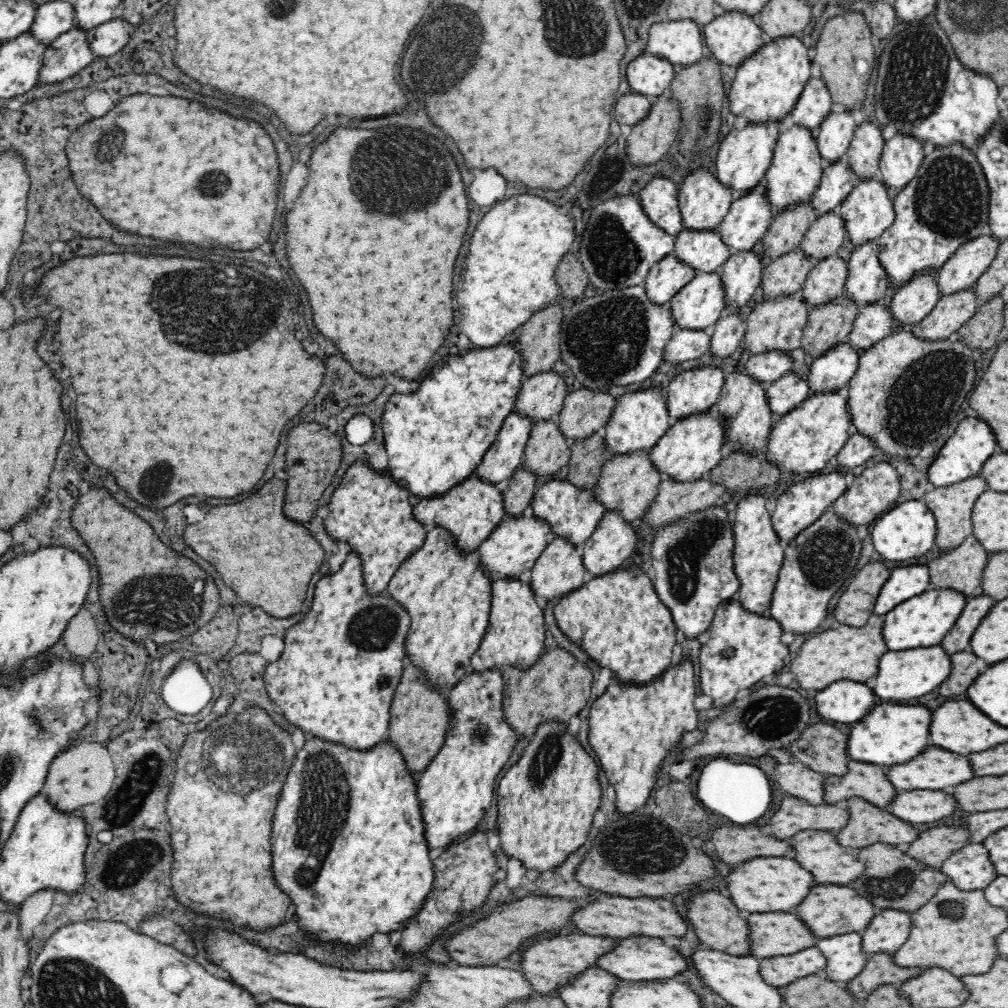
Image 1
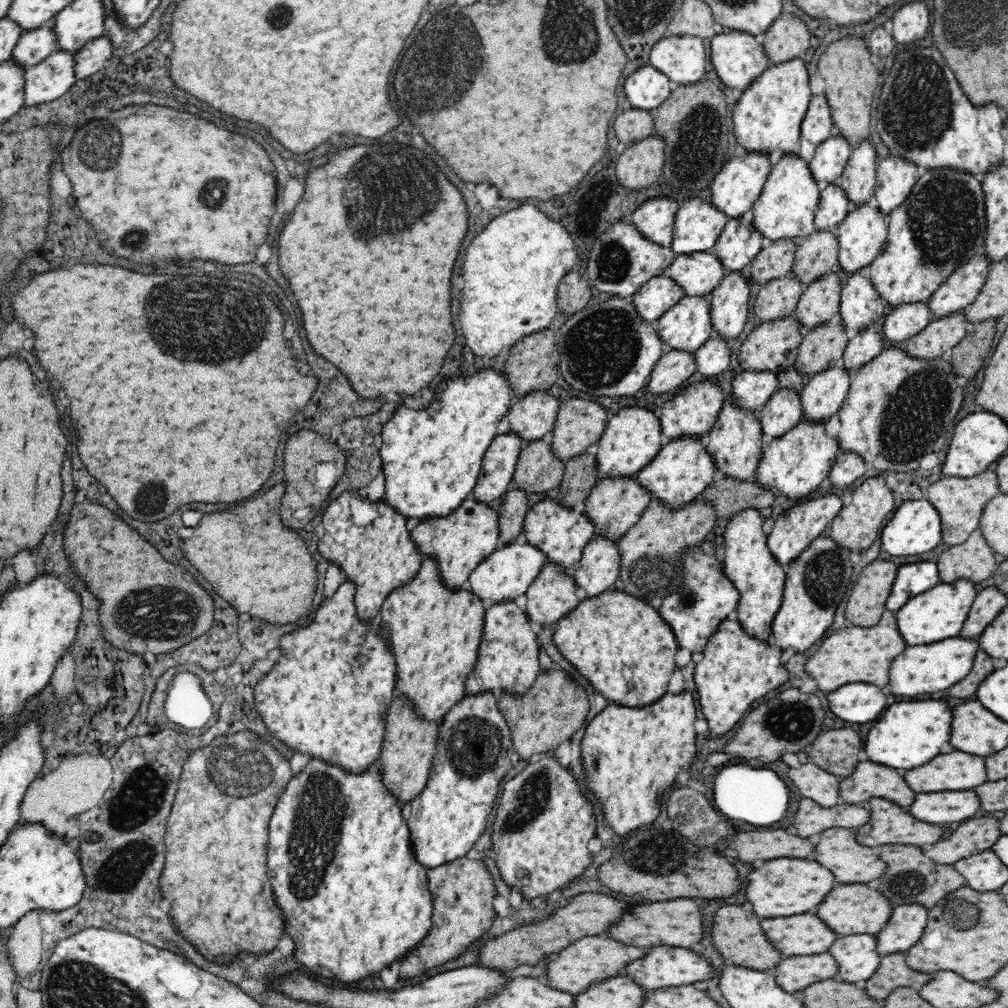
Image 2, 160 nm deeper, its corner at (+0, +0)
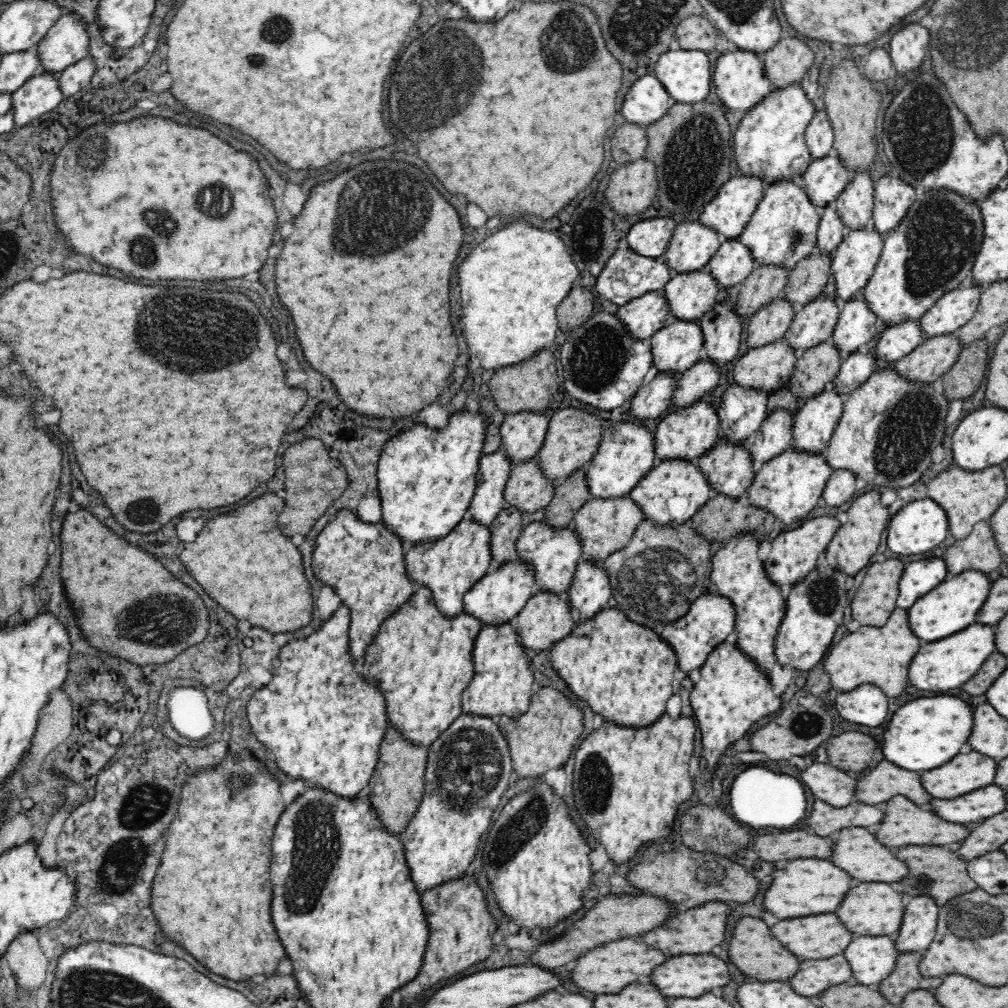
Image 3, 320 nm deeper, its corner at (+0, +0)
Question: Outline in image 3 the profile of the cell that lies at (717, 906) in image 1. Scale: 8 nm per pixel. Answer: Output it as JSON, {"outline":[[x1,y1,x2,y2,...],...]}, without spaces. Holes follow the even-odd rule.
{"outline":[[744,917,734,928,730,940,729,955,734,964,748,977,757,978,762,982,791,982,791,978,799,971,802,961,796,954,788,952,779,940,770,932,770,928,758,918]]}

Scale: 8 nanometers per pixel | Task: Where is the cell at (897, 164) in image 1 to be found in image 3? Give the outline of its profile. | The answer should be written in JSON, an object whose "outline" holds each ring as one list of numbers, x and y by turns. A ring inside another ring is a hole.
{"outline":[[884,176,874,190,874,210,871,227,882,238,891,233,907,215,916,200,916,191,898,177]]}

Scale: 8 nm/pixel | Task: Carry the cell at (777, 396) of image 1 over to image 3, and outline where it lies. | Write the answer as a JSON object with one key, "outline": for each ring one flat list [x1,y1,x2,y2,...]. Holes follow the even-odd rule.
{"outline":[[776,410,766,417,748,443,754,474,792,445,793,415,785,410]]}

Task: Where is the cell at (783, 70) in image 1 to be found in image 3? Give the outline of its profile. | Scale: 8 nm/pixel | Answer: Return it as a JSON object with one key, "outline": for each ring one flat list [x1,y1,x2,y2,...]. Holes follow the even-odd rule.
{"outline":[[790,85,785,89,770,91,750,112,744,115,736,134,733,138,733,155,742,175,762,179,765,187,774,186,780,181,793,181,798,174,804,174,808,166,812,164,810,152,805,142,806,128,810,126,816,111,810,100,806,97,800,85]]}

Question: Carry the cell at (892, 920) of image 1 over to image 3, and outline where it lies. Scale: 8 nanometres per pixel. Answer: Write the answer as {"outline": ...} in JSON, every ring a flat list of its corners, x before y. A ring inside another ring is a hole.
{"outline":[[931,896,907,898,904,918,894,937,902,953,924,952,932,944,937,929,939,904]]}

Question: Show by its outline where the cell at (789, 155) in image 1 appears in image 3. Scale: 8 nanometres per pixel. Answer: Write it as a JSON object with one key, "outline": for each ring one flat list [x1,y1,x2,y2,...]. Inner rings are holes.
{"outline":[[780,181,765,188,762,201,737,238,748,247,748,252,757,267,776,266,792,272,800,260,817,252,817,230,820,216,808,199,804,188,798,188,794,181]]}

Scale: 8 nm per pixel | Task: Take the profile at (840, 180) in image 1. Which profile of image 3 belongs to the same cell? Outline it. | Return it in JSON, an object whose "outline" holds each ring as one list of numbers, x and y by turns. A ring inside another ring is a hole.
{"outline":[[834,204,825,209,823,218,819,220,816,248,818,253,832,258,836,247,844,240,848,232,844,230,842,221,838,219]]}

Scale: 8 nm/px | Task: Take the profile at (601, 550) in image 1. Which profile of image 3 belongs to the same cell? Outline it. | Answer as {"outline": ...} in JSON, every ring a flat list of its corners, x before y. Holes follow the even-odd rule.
{"outline":[[582,559,564,596,569,603,576,624,584,624,594,620,600,612,608,608,611,597,610,579,608,573,596,563]]}

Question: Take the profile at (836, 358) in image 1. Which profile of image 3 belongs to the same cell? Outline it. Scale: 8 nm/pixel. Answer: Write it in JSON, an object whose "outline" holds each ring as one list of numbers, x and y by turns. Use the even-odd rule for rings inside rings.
{"outline":[[831,389,802,401,793,415,791,446,800,453,822,455,842,416,844,402]]}

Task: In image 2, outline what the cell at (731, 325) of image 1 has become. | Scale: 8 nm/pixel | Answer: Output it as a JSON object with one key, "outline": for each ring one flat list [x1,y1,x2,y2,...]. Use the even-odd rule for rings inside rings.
{"outline":[[724,337,716,340,708,339,702,347,694,353,696,372,706,379,716,380,717,376,728,370,730,364,730,348]]}

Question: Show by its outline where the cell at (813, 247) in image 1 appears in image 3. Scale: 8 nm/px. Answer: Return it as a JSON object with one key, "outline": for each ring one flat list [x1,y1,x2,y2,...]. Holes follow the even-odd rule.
{"outline":[[817,251,807,257,806,260,800,260,798,266,789,272,781,296,796,310,820,297,831,275,831,258,828,255]]}

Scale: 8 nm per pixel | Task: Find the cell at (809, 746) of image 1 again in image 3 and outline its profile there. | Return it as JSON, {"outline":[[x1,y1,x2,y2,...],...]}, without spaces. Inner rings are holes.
{"outline":[[844,732,840,736,830,738,828,758,833,766,840,770,860,772,868,768,876,760,878,742,860,732]]}

